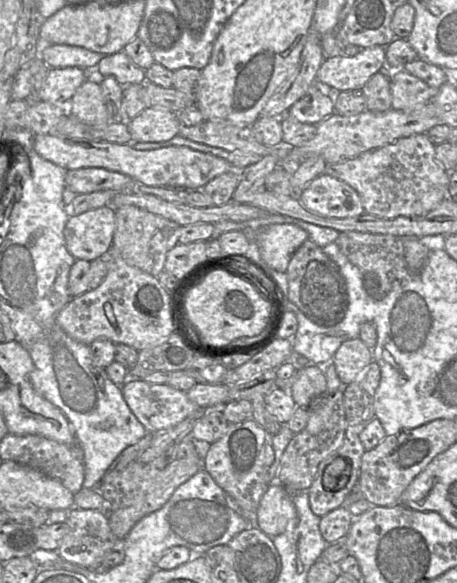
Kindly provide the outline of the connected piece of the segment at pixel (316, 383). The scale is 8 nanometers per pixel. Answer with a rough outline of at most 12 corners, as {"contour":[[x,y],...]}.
{"contour":[[323,367],[296,371],[290,388],[296,405],[305,408],[326,391]]}

